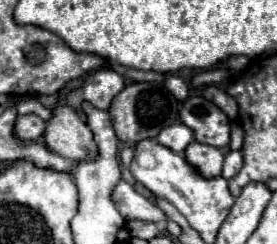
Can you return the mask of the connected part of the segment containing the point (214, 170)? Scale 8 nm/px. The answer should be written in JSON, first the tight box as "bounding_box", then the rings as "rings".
{"bounding_box":[184,142,224,178],"rings":[[[190,142],[190,146],[184,150],[184,156],[190,162],[190,166],[194,166],[194,170],[198,170],[198,174],[202,174],[204,178],[216,178],[222,172],[224,158],[222,152],[214,146]]]}

